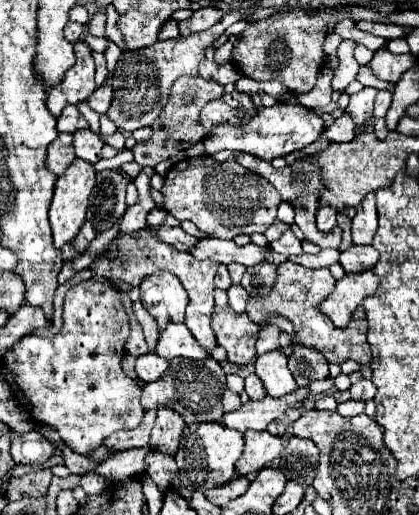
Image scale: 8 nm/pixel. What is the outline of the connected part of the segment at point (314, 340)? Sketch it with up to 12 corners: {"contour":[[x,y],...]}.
{"contour":[[283,262],[249,316],[295,326],[299,344],[327,362],[371,364],[363,306],[345,328],[319,310],[335,288],[329,268]]}

